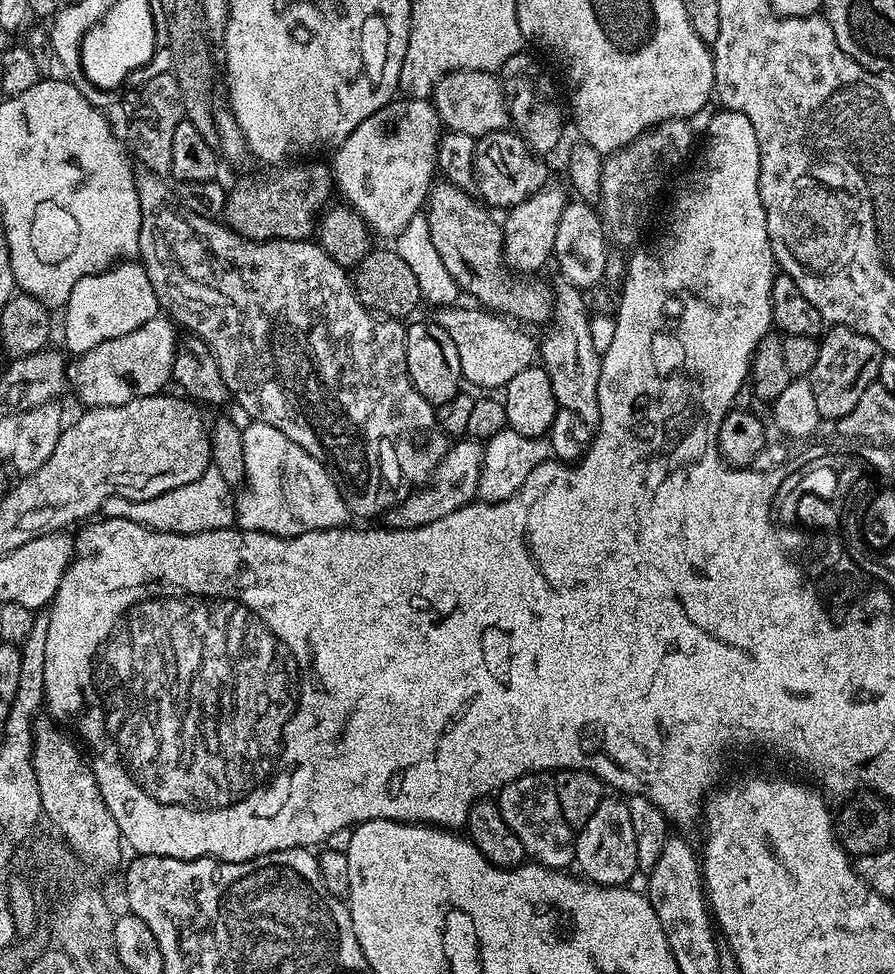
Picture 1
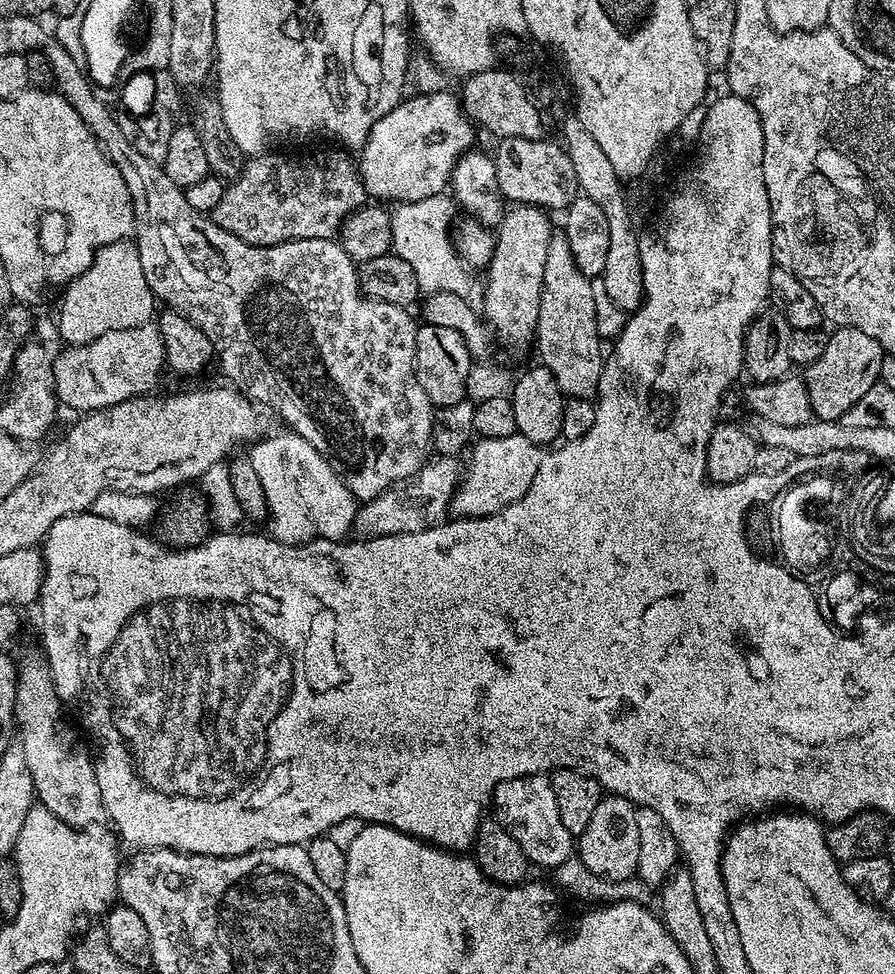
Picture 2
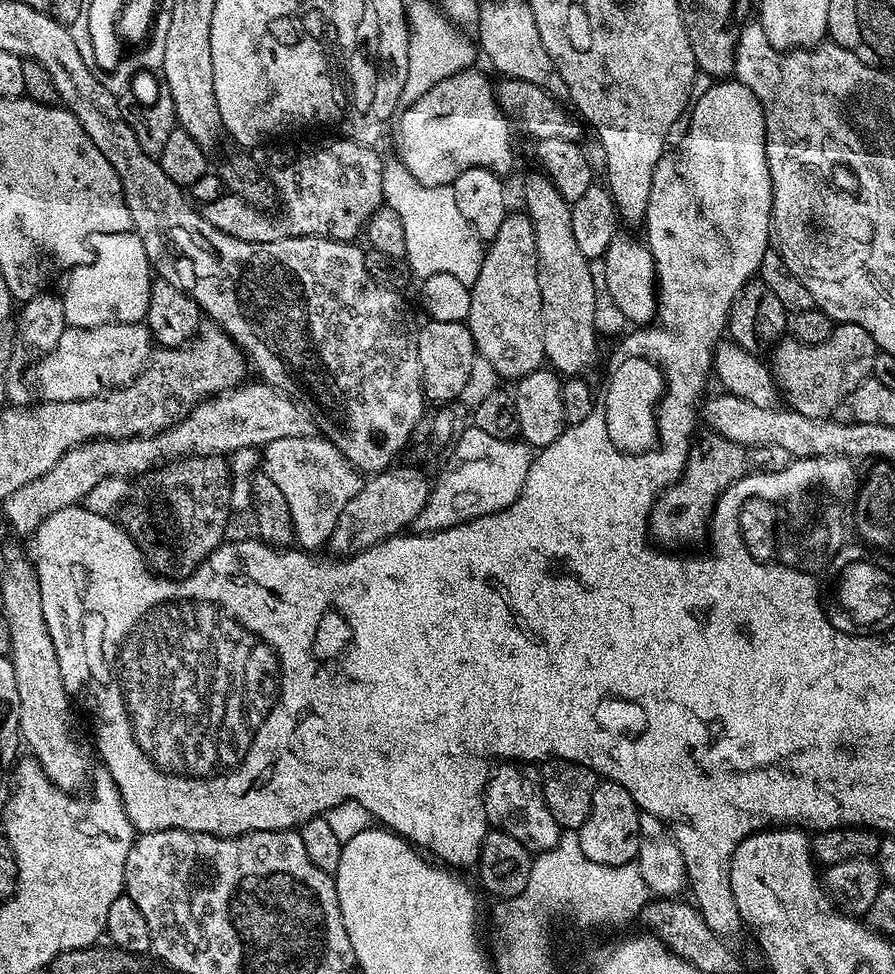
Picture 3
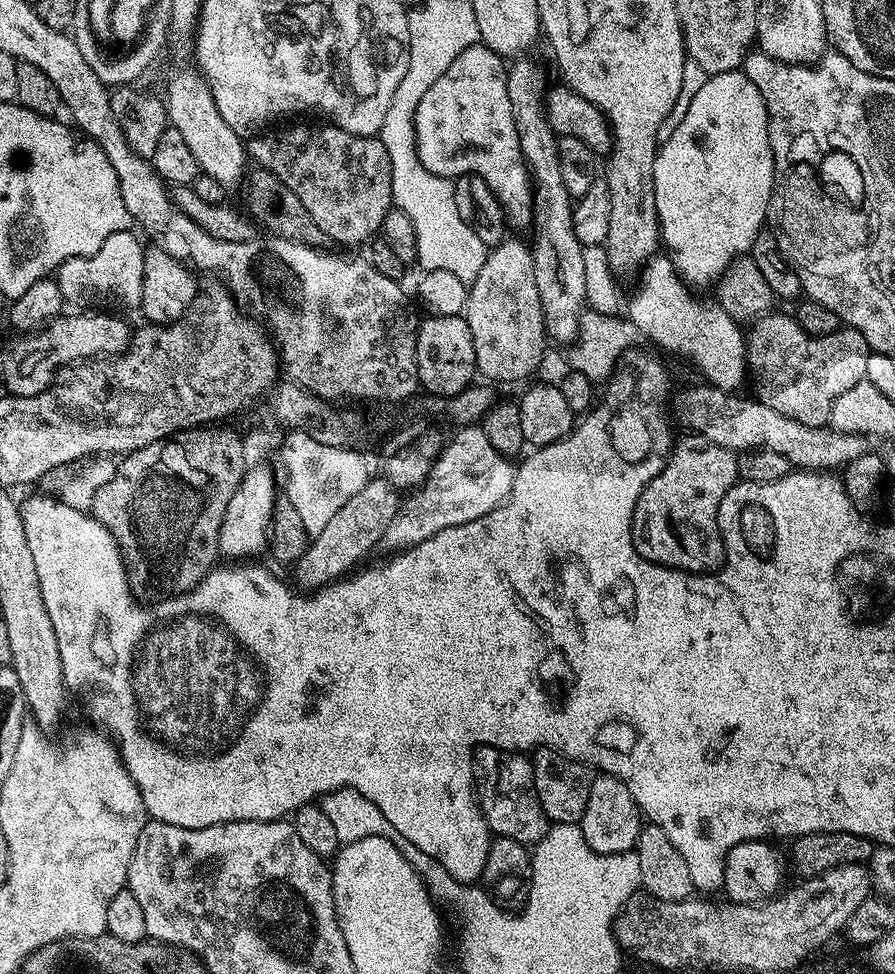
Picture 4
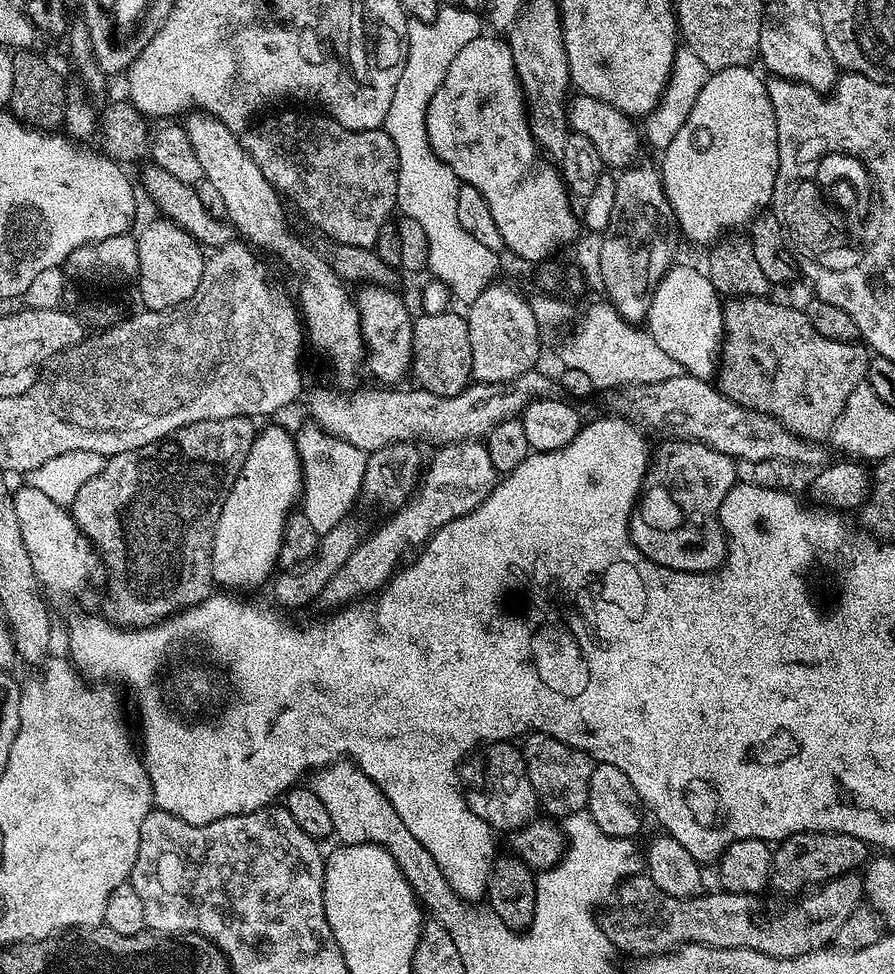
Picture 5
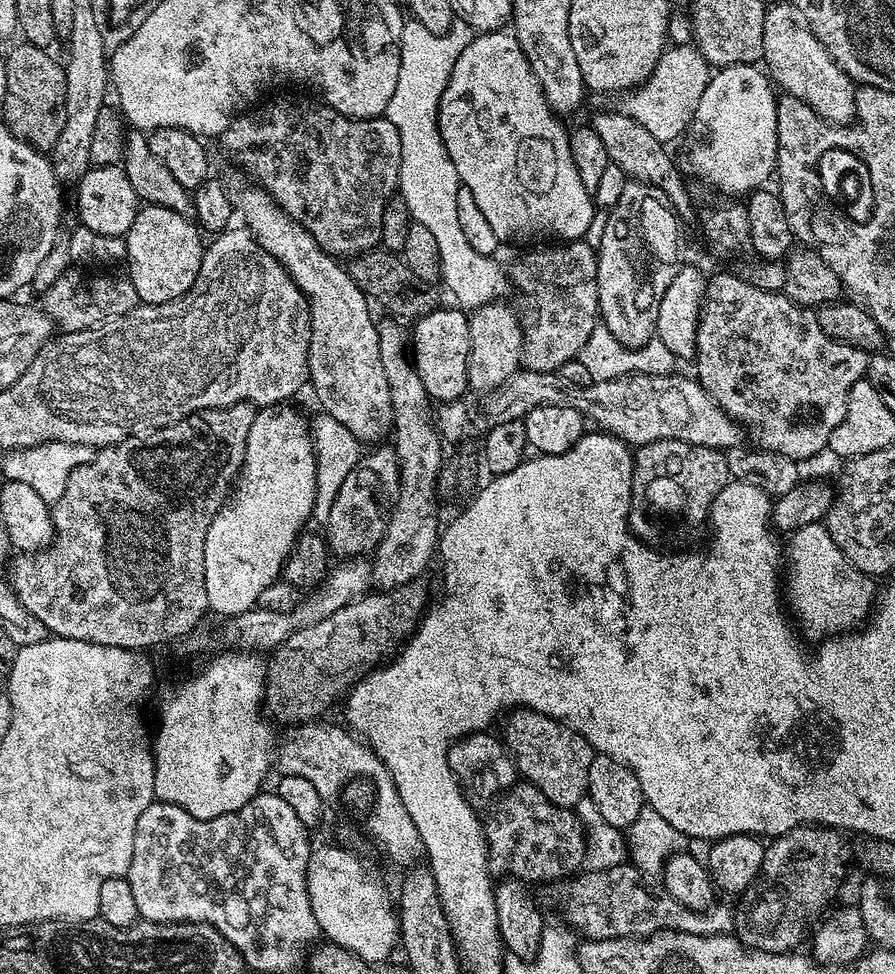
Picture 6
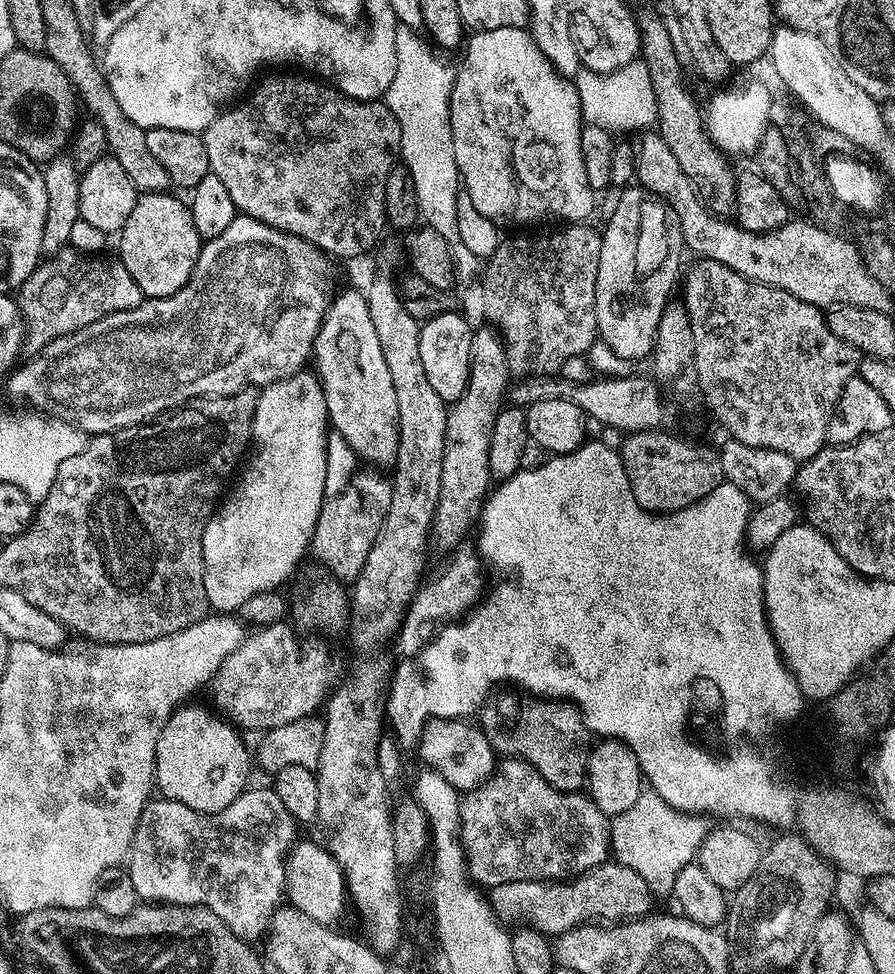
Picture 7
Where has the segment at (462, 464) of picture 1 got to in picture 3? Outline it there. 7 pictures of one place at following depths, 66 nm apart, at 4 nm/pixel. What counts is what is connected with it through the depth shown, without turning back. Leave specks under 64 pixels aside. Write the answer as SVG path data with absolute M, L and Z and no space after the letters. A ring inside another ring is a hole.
M393 466L387 472L369 475L361 483L358 494L350 498L346 510L342 510L338 518L334 534L330 534L327 542L327 547L333 548L337 557L347 558L364 552L370 546L389 540L392 536L401 535L415 525L418 514L422 514L428 501L430 480L428 482L416 468L400 467Z

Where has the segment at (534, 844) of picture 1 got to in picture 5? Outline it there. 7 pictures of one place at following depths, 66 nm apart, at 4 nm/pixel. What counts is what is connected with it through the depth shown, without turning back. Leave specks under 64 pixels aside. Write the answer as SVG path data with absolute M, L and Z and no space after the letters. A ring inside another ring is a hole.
M515 743L484 744L475 754L469 755L462 765L462 787L470 810L497 833L516 832L537 815L536 791L528 777L523 751Z

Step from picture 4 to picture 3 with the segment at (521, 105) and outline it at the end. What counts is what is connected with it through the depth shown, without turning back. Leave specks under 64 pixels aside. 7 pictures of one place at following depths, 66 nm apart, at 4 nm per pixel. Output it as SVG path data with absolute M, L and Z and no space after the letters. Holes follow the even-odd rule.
M543 174L532 176L524 184L526 214L532 219L538 254L538 290L542 290L544 355L561 377L576 378L592 364L596 356L598 333L594 324L594 280L590 260L582 254L574 238L572 204L562 198L554 182Z

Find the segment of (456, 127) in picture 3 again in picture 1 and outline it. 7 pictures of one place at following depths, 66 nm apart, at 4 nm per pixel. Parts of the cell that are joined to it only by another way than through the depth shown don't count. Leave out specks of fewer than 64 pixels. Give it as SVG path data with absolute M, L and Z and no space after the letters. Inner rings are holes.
M393 98L335 149L336 157L330 161L335 187L348 199L347 207L358 213L377 237L399 236L425 207L438 172L441 139L440 115L431 99Z

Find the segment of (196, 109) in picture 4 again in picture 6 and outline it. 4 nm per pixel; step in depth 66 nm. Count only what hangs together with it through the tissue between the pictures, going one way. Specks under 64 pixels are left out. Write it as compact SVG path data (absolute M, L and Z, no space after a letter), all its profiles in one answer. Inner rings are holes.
M232 170L222 176L226 194L232 203L233 213L242 219L243 227L251 232L252 237L283 266L292 276L292 280L308 299L308 321L310 322L310 346L308 347L308 380L310 388L316 391L316 400L327 415L338 418L354 438L365 445L372 446L384 435L393 431L392 403L390 402L390 382L386 382L386 370L382 370L382 350L378 350L380 329L378 320L372 317L368 309L369 297L356 284L348 273L347 267L331 252L322 250L318 242L290 214L286 214L274 202L274 198L265 188L246 179L245 173Z

